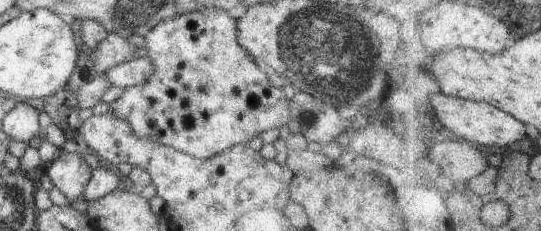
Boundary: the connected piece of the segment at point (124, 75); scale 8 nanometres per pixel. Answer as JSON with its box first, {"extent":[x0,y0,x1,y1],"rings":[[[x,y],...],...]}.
{"extent":[100,58,153,89],"rings":[[[133,58],[100,75],[103,75],[110,86],[125,89],[147,83],[152,73],[153,68],[147,58]]]}

